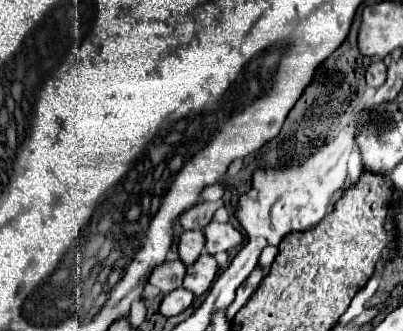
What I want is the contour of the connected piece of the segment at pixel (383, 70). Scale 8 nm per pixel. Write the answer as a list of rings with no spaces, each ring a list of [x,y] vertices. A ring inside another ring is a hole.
[[[383,60],[371,62],[371,66],[367,68],[367,74],[365,76],[367,76],[367,84],[369,86],[379,88],[385,82],[385,78],[387,78],[387,66],[385,66],[385,62]]]

